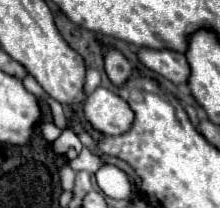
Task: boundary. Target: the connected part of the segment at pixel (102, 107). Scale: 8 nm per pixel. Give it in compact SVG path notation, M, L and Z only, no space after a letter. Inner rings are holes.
M97 87L83 103L83 119L101 135L121 135L131 129L135 113L115 91Z

